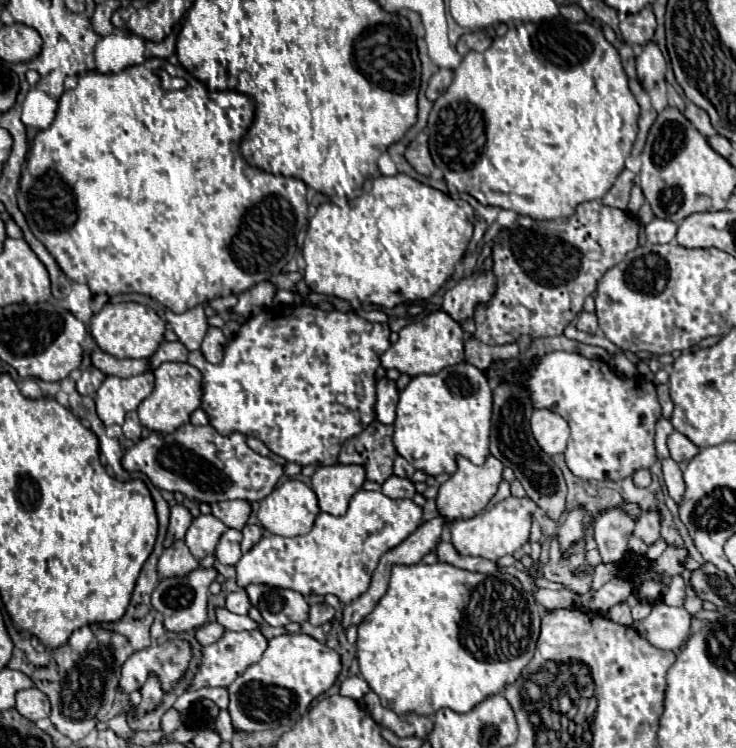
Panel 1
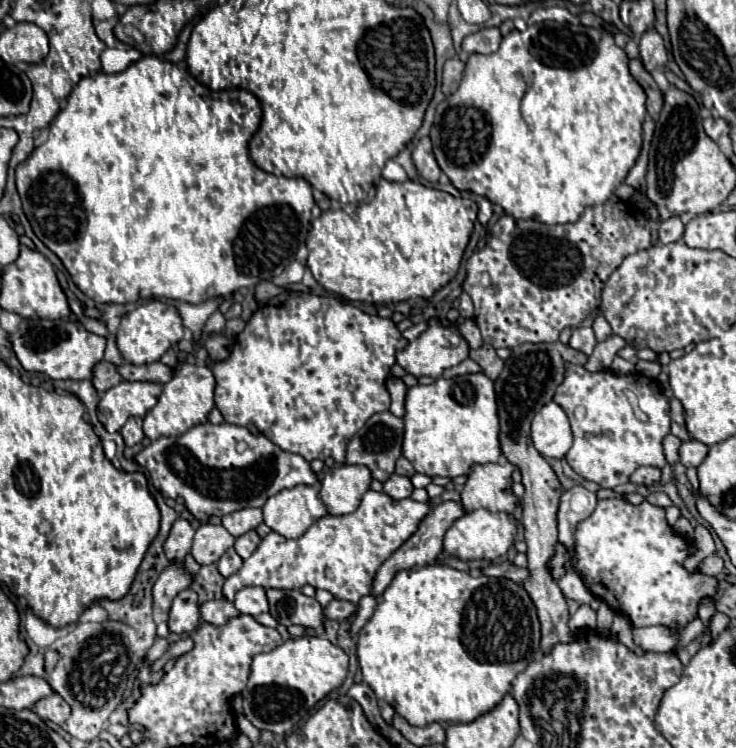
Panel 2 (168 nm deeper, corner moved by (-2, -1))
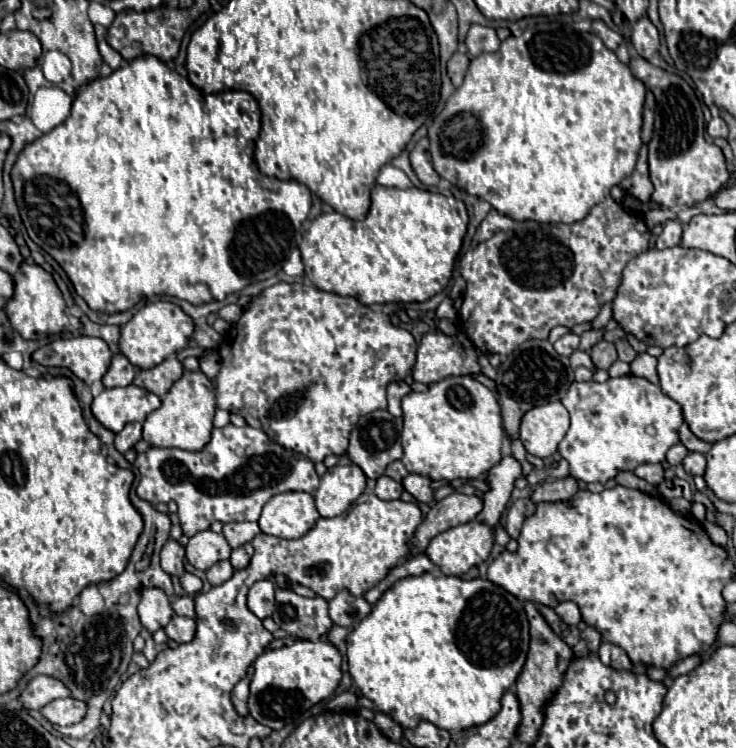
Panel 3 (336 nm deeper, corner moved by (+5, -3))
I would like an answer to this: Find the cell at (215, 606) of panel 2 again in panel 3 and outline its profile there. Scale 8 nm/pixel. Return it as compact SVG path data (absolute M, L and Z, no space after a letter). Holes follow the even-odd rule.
M181 596L177 600L171 602L171 608L175 610L177 616L187 616L187 618L195 618L195 608L193 608L193 598L189 596Z

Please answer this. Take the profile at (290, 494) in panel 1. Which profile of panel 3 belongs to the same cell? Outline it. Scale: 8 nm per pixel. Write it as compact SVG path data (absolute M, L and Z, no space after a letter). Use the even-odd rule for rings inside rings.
M283 492L273 496L259 518L261 532L279 536L279 538L301 538L305 536L315 522L319 512L315 500L307 492Z

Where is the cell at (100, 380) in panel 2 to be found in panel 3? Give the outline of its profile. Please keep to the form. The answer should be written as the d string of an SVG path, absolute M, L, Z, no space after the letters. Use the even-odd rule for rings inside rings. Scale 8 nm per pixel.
M117 354L111 362L109 372L103 376L105 388L115 388L115 386L129 386L133 382L133 364L123 356Z

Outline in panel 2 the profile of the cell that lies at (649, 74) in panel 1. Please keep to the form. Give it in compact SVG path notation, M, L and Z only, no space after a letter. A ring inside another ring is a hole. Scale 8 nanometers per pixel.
M648 30L640 40L640 60L648 72L666 66L666 48L662 36L656 30Z

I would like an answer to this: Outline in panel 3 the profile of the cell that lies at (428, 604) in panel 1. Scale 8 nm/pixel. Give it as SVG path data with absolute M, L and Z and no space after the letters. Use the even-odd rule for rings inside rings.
M431 572L421 574L421 576L407 576L407 578L399 580L373 606L371 616L367 616L347 636L349 674L351 674L353 682L357 684L357 688L363 692L363 696L367 696L369 700L373 700L373 704L375 704L377 710L381 710L387 716L391 716L403 728L417 728L419 722L427 720L427 722L431 722L431 724L435 724L439 728L445 728L449 732L461 732L465 728L473 728L477 724L485 724L485 720L491 720L501 710L501 696L509 690L509 686L519 676L519 672L521 672L521 668L525 664L527 648L529 648L529 622L527 622L525 608L523 608L523 602L521 600L517 600L513 594L505 592L503 588L499 588L493 582L483 580L483 578L463 580L463 578L457 578L457 576L431 574Z

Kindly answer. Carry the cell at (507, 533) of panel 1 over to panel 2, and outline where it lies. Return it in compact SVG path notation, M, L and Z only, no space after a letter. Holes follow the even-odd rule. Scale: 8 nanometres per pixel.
M472 510L468 514L464 514L462 518L458 518L450 530L444 536L444 550L450 552L452 556L460 558L460 560L496 560L500 556L504 556L508 552L508 548L514 544L516 540L516 520L508 514L508 512L488 512L488 510Z

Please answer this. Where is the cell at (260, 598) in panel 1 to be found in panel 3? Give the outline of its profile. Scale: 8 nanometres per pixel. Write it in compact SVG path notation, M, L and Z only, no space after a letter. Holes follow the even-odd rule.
M279 588L275 600L273 620L293 638L319 640L333 626L327 612L327 602L321 596L305 598Z

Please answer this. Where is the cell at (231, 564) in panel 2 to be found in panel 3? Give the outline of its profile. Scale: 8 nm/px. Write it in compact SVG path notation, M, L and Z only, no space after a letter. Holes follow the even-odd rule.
M221 560L221 562L217 562L215 566L211 566L211 568L207 570L207 580L209 580L211 586L223 584L223 582L227 582L231 576L233 576L233 566L229 564L229 560Z

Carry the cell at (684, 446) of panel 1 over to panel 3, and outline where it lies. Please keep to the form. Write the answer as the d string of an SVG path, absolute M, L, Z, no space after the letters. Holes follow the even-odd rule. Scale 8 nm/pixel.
M691 452L685 460L683 460L683 468L685 468L685 472L689 472L689 474L697 474L697 476L703 476L705 474L705 468L707 468L707 460L705 460L705 456L703 454L699 454L699 452Z

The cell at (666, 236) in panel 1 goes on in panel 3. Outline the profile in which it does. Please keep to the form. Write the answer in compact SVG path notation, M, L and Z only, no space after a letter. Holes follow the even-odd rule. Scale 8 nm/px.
M669 220L669 222L665 222L665 226L663 226L663 232L657 236L655 246L657 246L657 248L677 246L677 244L681 242L681 234L683 234L681 224L675 222L675 220Z

